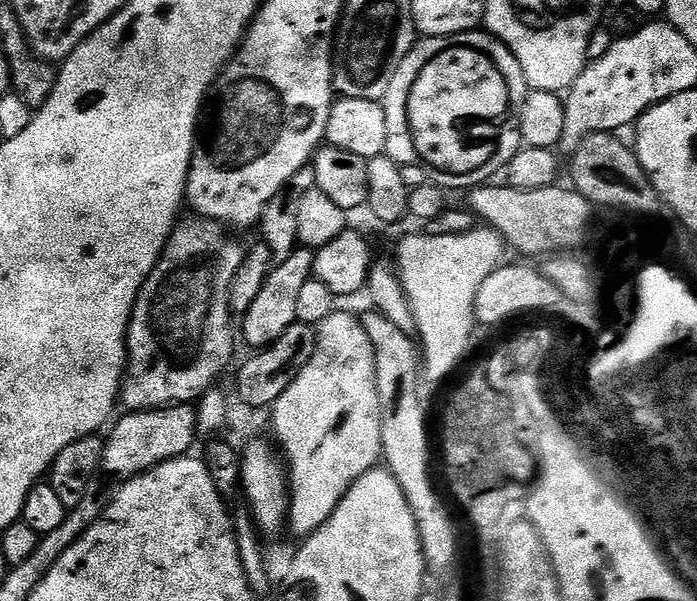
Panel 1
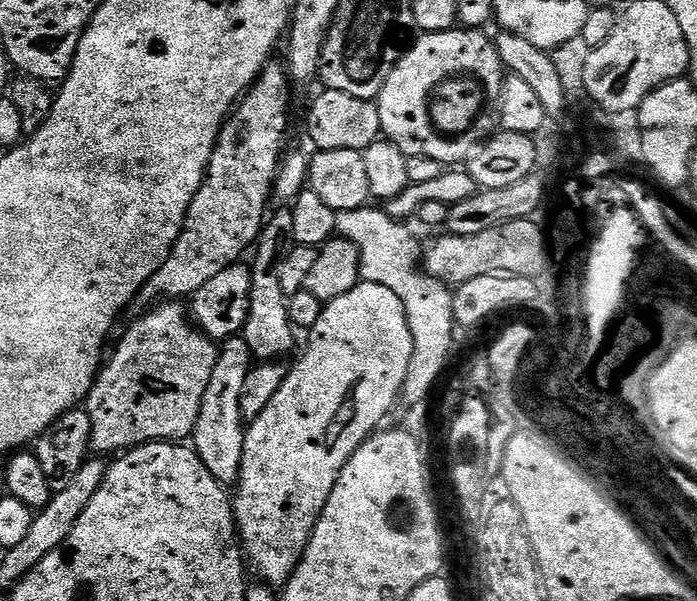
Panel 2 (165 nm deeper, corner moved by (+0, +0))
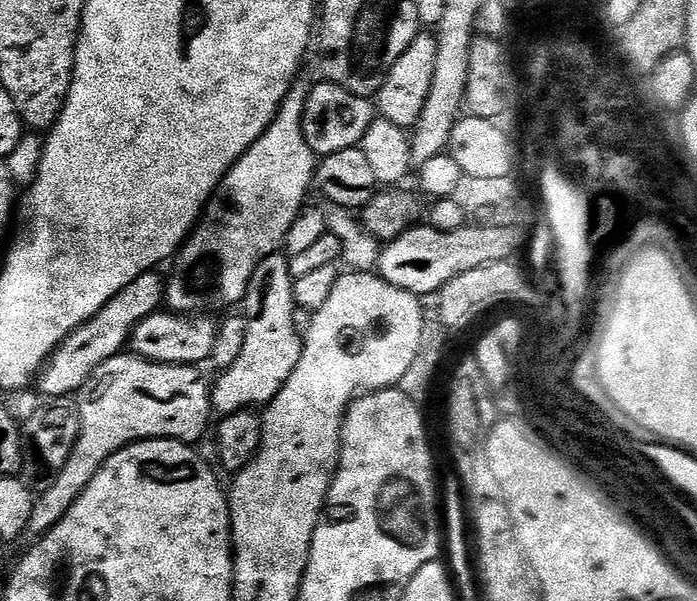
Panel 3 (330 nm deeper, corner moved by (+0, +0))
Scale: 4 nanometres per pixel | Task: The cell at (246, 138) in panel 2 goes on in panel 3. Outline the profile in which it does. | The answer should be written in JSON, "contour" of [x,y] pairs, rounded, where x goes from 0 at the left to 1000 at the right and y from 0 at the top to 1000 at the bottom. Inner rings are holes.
{"contour":[[[220,449],[205,453],[181,483],[175,483],[135,529],[129,529],[118,542],[106,547],[92,567],[85,572],[67,606],[63,607],[55,626],[57,646],[69,657],[69,662],[98,662],[98,657],[113,654],[116,642],[125,636],[159,592],[174,591],[179,584],[181,574],[189,564],[189,551],[215,522],[231,517],[238,499],[238,473],[231,454]]]}

